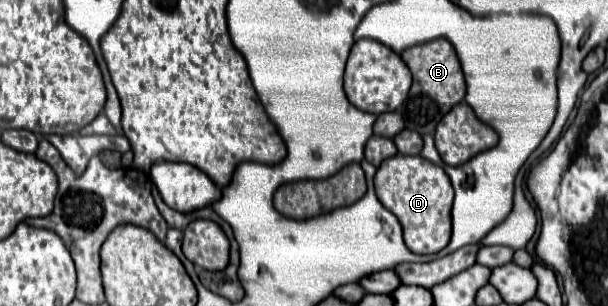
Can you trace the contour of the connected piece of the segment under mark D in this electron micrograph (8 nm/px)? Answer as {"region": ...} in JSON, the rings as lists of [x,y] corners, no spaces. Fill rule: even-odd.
{"region":[[[396,154],[380,164],[374,176],[374,190],[382,206],[400,220],[404,242],[414,254],[434,254],[448,244],[454,190],[448,174],[440,166],[424,160],[422,156]]]}

